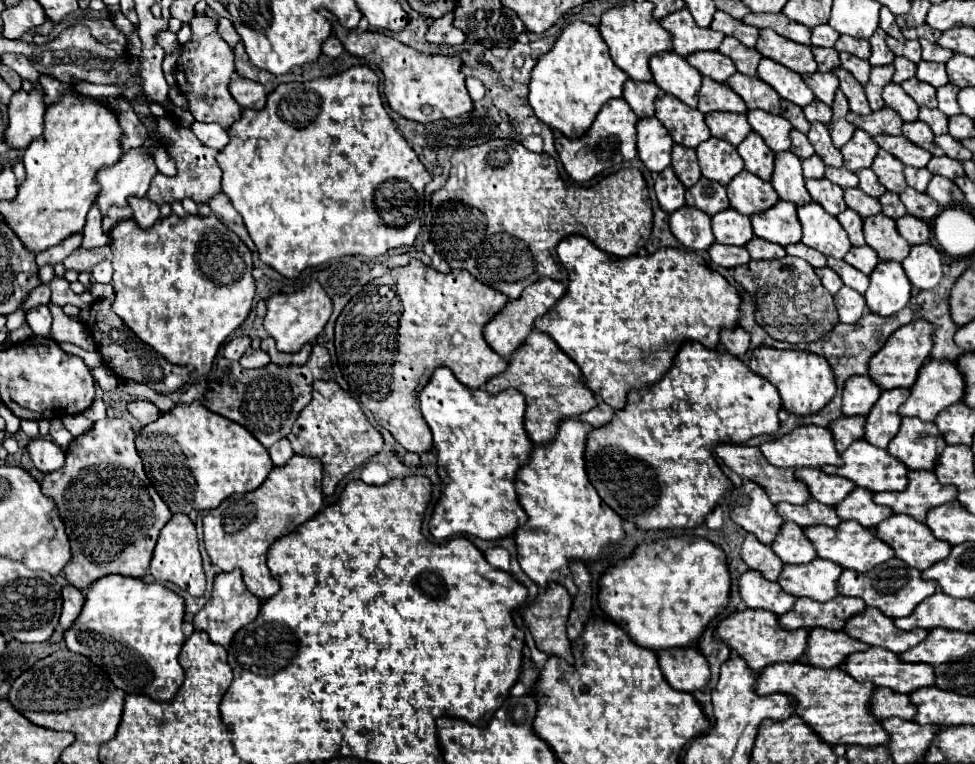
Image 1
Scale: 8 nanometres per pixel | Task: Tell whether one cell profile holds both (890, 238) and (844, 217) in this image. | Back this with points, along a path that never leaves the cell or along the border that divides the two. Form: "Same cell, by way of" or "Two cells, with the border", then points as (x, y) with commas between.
Two cells, with the border (864, 219), (863, 232), (866, 245)

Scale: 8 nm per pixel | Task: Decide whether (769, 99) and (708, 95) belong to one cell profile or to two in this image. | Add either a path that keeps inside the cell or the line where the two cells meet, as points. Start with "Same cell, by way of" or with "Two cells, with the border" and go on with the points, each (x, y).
Two cells, with the border (726, 83), (744, 100), (744, 103), (747, 105), (747, 108), (749, 108), (749, 110)

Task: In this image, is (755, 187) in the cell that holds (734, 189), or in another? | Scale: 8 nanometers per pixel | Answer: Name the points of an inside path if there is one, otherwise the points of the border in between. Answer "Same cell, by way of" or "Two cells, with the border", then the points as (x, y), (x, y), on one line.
Same cell, by way of (748, 190)

